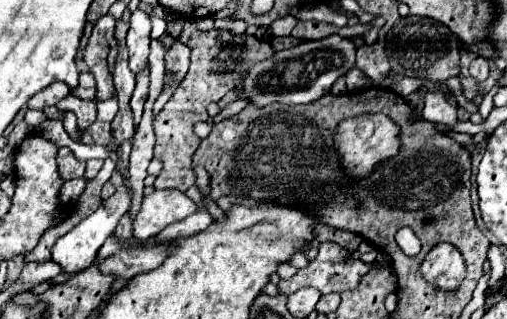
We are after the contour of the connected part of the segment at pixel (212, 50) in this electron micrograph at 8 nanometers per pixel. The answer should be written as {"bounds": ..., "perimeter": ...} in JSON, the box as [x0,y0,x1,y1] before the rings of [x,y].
{"bounds":[153,21,275,193],"perimeter":[[[193,21],[185,23],[179,41],[191,47],[191,65],[169,103],[153,119],[153,129],[157,137],[155,157],[163,163],[163,169],[155,181],[155,189],[179,189],[185,193],[191,185],[195,185],[191,155],[201,143],[201,139],[193,133],[193,125],[199,121],[207,121],[207,105],[219,101],[227,91],[237,87],[237,79],[241,79],[241,75],[245,75],[249,67],[269,59],[275,53],[275,49],[269,41],[257,39],[255,35],[247,33],[233,35],[225,29],[199,31]]]}

